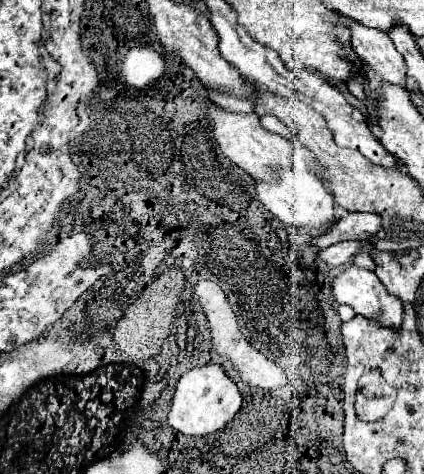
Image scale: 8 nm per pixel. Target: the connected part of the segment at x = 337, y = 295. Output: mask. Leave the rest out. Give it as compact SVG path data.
M349 265L345 271L341 271L341 273L333 279L333 283L331 283L331 293L333 293L333 299L339 301L339 305L349 305L349 307L353 307L357 315L369 317L369 319L377 321L381 327L393 327L393 329L399 329L399 327L401 327L401 321L403 321L404 317L402 302L397 297L389 295L389 293L385 291L385 287L381 285L379 277L377 277L373 271L367 271L367 269Z

